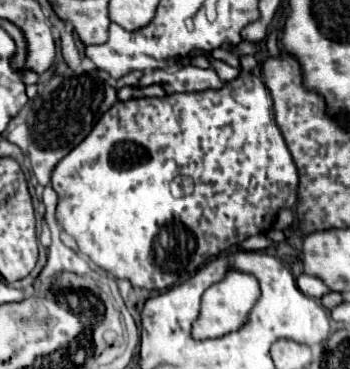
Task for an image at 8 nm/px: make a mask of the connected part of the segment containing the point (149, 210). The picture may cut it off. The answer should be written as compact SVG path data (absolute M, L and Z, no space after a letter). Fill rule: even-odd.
M243 71L237 79L225 83L223 89L207 89L207 91L199 91L199 93L173 93L173 95L165 95L161 99L145 97L145 99L117 101L99 119L99 123L93 127L93 131L67 157L63 157L57 163L57 167L53 169L53 175L51 175L51 185L59 195L57 221L77 241L79 251L83 255L87 255L97 267L115 275L117 279L129 279L133 287L141 287L141 289L151 291L151 289L173 287L177 283L181 283L183 279L191 277L193 273L197 273L197 269L201 265L205 265L213 257L221 255L225 251L225 243L227 243L227 251L231 251L241 241L245 241L247 237L257 235L257 233L267 233L271 229L277 213L285 207L291 209L297 203L299 175L297 175L297 167L293 163L293 157L287 149L287 143L285 143L285 139L277 127L275 113L273 113L273 99L271 99L267 85L259 77L255 77L253 73ZM177 175L187 175L195 181L195 191L191 195L179 197L179 199L171 195L169 183Z

